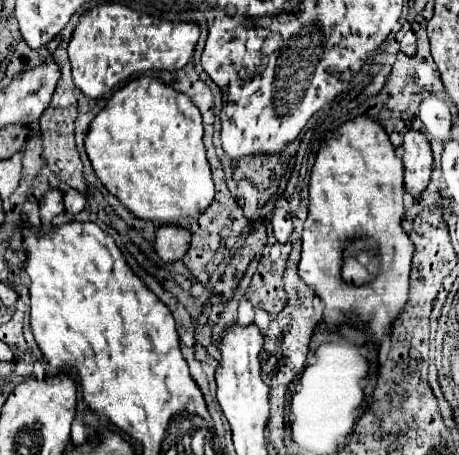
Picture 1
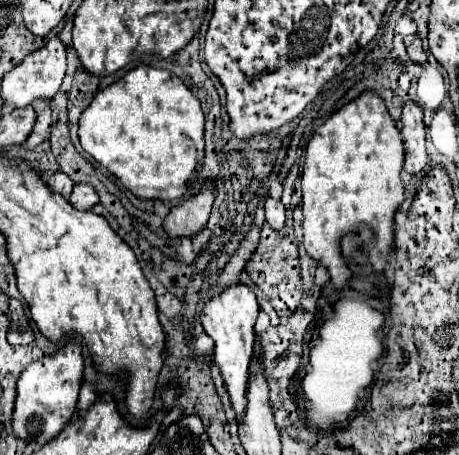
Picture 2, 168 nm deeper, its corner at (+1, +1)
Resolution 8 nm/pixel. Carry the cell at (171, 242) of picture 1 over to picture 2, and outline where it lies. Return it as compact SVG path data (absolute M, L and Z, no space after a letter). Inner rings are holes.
M206 180L204 188L196 196L184 200L182 204L170 210L170 214L164 220L166 232L170 236L194 236L206 226L212 202L214 202L214 182Z

